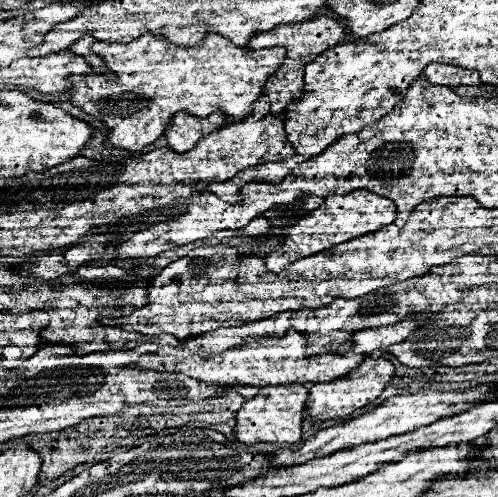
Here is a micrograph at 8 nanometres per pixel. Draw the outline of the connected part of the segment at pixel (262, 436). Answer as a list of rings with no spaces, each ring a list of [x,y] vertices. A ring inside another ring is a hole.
[[[303,384],[261,388],[259,394],[247,400],[237,412],[237,424],[235,424],[237,440],[243,444],[257,444],[257,442],[297,444],[301,440],[305,400],[307,400],[307,388]]]

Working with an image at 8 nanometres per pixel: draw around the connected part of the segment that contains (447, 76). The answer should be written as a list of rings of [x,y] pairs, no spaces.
[[[429,64],[425,68],[425,76],[429,82],[433,84],[441,84],[441,86],[463,86],[463,84],[481,84],[479,72],[473,70],[465,70],[465,68],[457,68],[457,66],[445,66],[445,64]]]

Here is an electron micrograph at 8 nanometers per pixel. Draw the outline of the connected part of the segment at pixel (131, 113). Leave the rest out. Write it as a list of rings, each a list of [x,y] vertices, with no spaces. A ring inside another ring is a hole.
[[[143,34],[141,38],[137,38],[137,40],[133,40],[133,42],[129,42],[129,44],[109,44],[109,42],[95,42],[93,44],[93,54],[97,54],[101,60],[103,60],[103,64],[107,66],[107,70],[95,70],[93,68],[93,72],[89,74],[89,76],[73,76],[71,78],[71,94],[69,94],[69,102],[73,102],[77,108],[81,108],[81,110],[85,110],[91,118],[95,118],[95,120],[101,120],[107,128],[109,128],[109,134],[107,134],[107,144],[111,146],[111,148],[121,148],[121,150],[127,150],[127,152],[139,152],[139,150],[143,150],[145,146],[149,146],[149,144],[153,144],[163,132],[165,132],[165,128],[171,124],[171,118],[179,112],[179,110],[185,110],[185,112],[189,112],[189,114],[193,114],[193,116],[199,116],[199,118],[205,118],[205,116],[209,116],[211,112],[215,112],[215,110],[221,110],[223,114],[227,114],[227,116],[231,116],[231,118],[237,118],[237,120],[243,120],[245,116],[249,116],[251,114],[251,110],[253,110],[253,102],[263,94],[263,86],[265,86],[265,82],[267,82],[267,78],[281,66],[281,62],[283,62],[283,58],[285,58],[285,48],[267,48],[267,50],[247,50],[247,48],[239,48],[239,46],[233,46],[229,40],[225,40],[223,36],[215,36],[215,34],[207,34],[207,38],[201,42],[201,46],[195,46],[195,48],[179,48],[179,46],[175,46],[175,44],[171,44],[171,42],[167,42],[165,38],[157,38],[157,36],[153,36],[153,34]],[[107,72],[113,72],[117,78],[115,80],[111,80],[109,76],[107,76]]]

